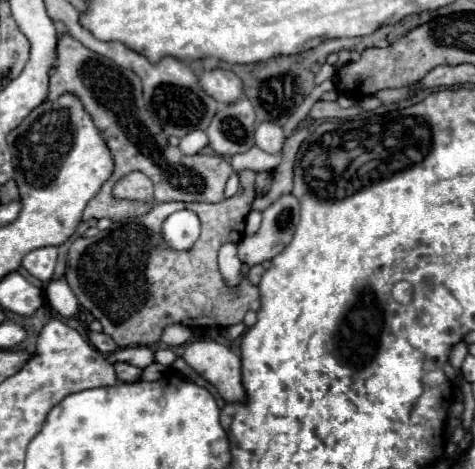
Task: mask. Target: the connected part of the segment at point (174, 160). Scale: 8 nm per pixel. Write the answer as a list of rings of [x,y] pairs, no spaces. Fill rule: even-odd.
[[[64,33],[58,41],[58,65],[56,73],[50,77],[50,93],[48,99],[62,93],[74,93],[86,105],[86,111],[94,117],[94,123],[102,131],[112,157],[116,161],[116,169],[112,177],[104,183],[100,193],[88,203],[82,219],[110,219],[120,221],[126,215],[142,215],[148,205],[132,203],[124,199],[116,199],[112,195],[114,185],[132,171],[146,173],[154,183],[156,201],[210,201],[218,203],[224,199],[224,185],[234,171],[232,165],[222,155],[184,155],[178,147],[172,147],[162,129],[152,121],[144,97],[140,77],[128,69],[116,67],[110,59],[90,51],[80,41]]]

